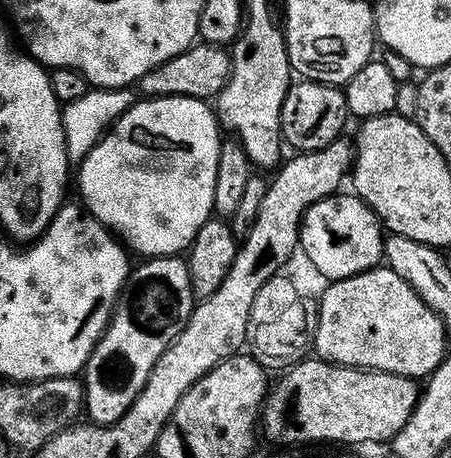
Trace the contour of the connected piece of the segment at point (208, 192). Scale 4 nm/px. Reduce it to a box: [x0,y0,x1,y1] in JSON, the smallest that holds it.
[78,95,222,258]

